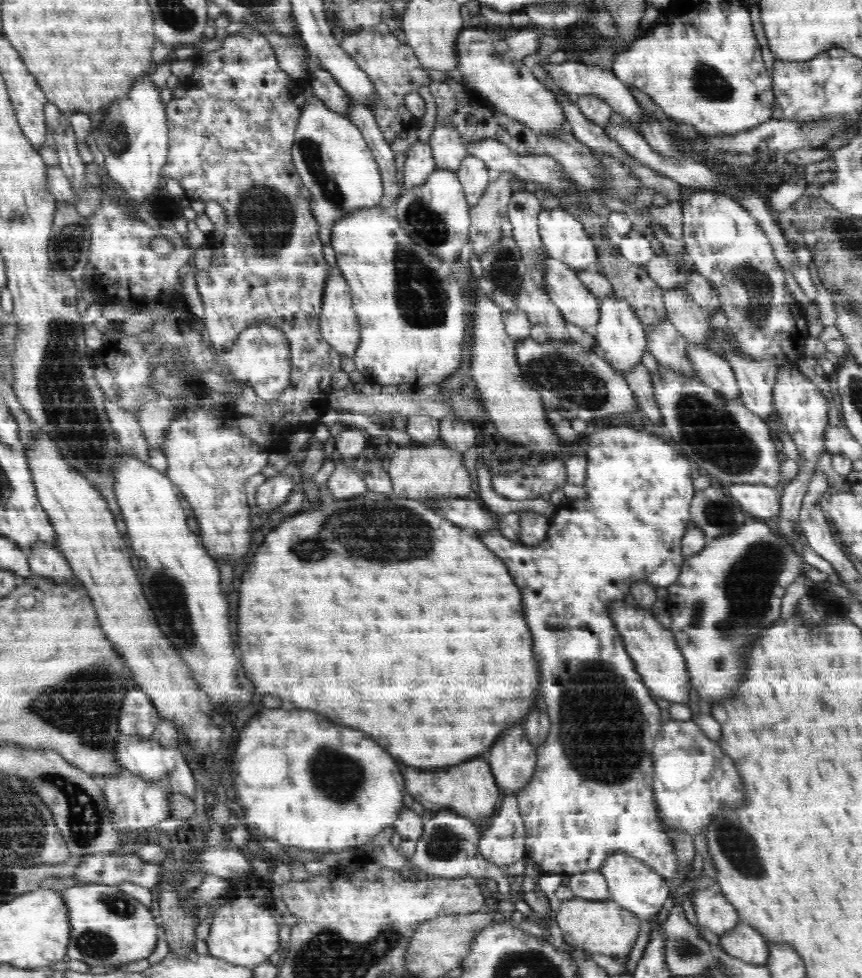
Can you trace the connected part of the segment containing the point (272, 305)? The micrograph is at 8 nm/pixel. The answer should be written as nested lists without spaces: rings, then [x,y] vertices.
[[[242,28],[238,33],[228,35],[221,43],[220,48],[215,51],[210,51],[205,55],[199,55],[198,60],[194,64],[193,73],[189,76],[185,87],[186,93],[183,98],[173,97],[167,104],[165,104],[167,114],[167,124],[169,129],[169,154],[167,157],[168,163],[163,166],[162,172],[164,179],[174,179],[180,183],[180,186],[186,193],[186,198],[191,201],[201,200],[206,203],[208,201],[219,202],[223,208],[227,223],[224,229],[224,238],[222,242],[216,246],[216,249],[211,250],[213,253],[213,260],[210,268],[206,270],[198,269],[195,276],[197,280],[197,289],[201,296],[204,314],[203,323],[205,330],[208,333],[211,348],[216,349],[216,352],[221,353],[229,350],[246,328],[256,326],[260,323],[268,323],[276,330],[280,330],[288,342],[290,348],[290,383],[288,388],[284,388],[284,392],[272,402],[262,402],[256,395],[252,387],[248,387],[242,382],[237,382],[241,385],[242,396],[235,400],[233,409],[239,415],[246,415],[254,418],[264,424],[266,420],[276,420],[276,422],[286,422],[290,424],[288,430],[284,432],[308,431],[320,423],[321,416],[332,407],[332,399],[330,397],[332,374],[340,370],[340,353],[333,348],[322,338],[319,322],[321,315],[321,306],[323,303],[324,287],[326,287],[327,274],[331,272],[324,259],[322,251],[322,242],[318,237],[319,224],[316,222],[316,217],[312,214],[312,207],[309,191],[304,187],[303,181],[300,178],[300,173],[295,169],[295,165],[291,159],[291,149],[295,144],[296,132],[299,124],[298,116],[301,116],[303,108],[298,108],[294,104],[294,98],[298,96],[296,88],[306,88],[308,86],[307,78],[300,78],[300,80],[292,80],[287,72],[280,68],[279,61],[276,58],[272,45],[268,39],[260,32],[252,30],[251,28]]]

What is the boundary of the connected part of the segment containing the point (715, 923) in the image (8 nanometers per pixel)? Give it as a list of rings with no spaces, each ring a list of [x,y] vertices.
[[[712,888],[696,891],[691,901],[698,924],[708,928],[708,930],[711,930],[719,937],[724,933],[732,932],[740,923],[738,911],[728,902],[728,899],[722,893],[716,893]]]

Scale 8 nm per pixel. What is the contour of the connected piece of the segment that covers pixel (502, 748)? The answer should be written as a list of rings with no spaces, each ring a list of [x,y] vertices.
[[[524,728],[504,732],[490,750],[491,771],[504,796],[524,788],[535,772],[537,748],[524,738]]]

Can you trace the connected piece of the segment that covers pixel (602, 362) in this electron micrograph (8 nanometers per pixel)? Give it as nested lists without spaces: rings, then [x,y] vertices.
[[[526,337],[517,341],[516,358],[521,368],[523,379],[528,385],[538,389],[543,397],[544,411],[548,412],[548,420],[560,422],[560,420],[594,420],[618,412],[634,412],[638,410],[638,402],[634,400],[633,390],[628,386],[626,379],[608,363],[602,354],[595,350],[586,349],[571,338],[563,343],[546,341],[539,343],[532,337]]]

